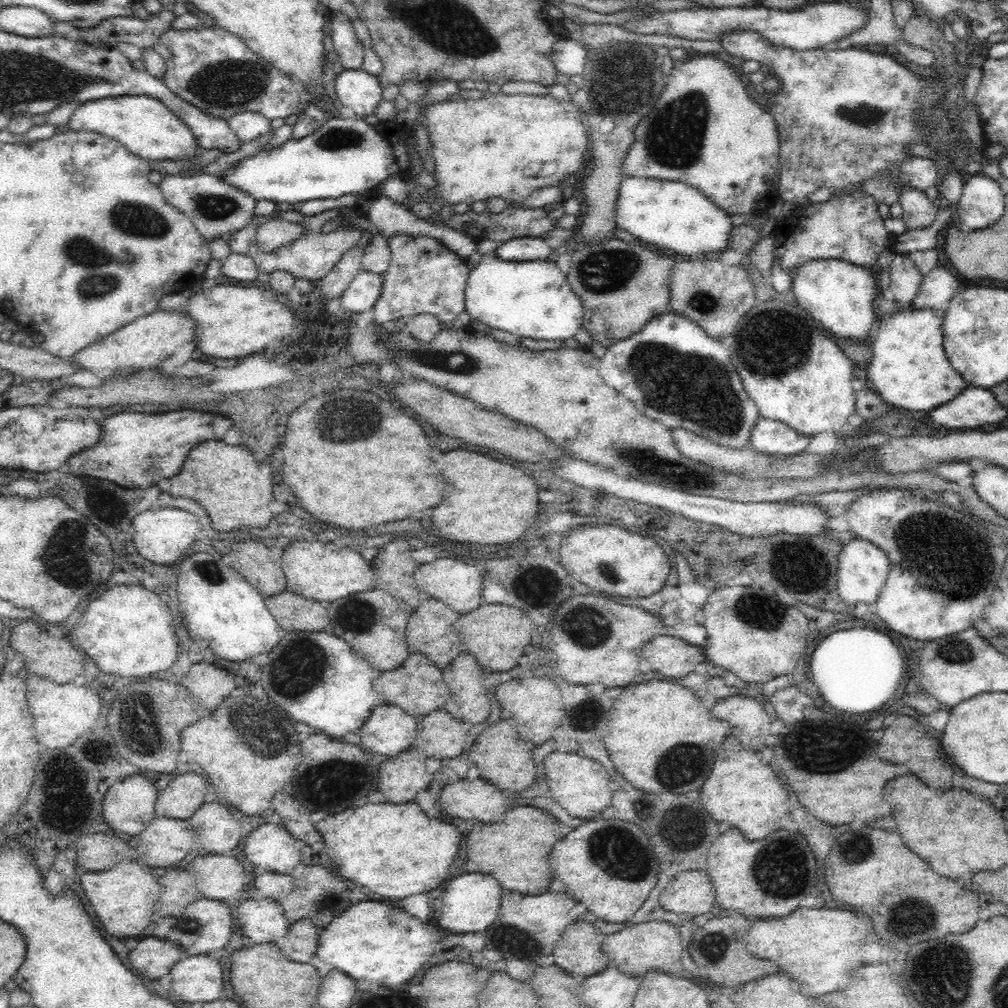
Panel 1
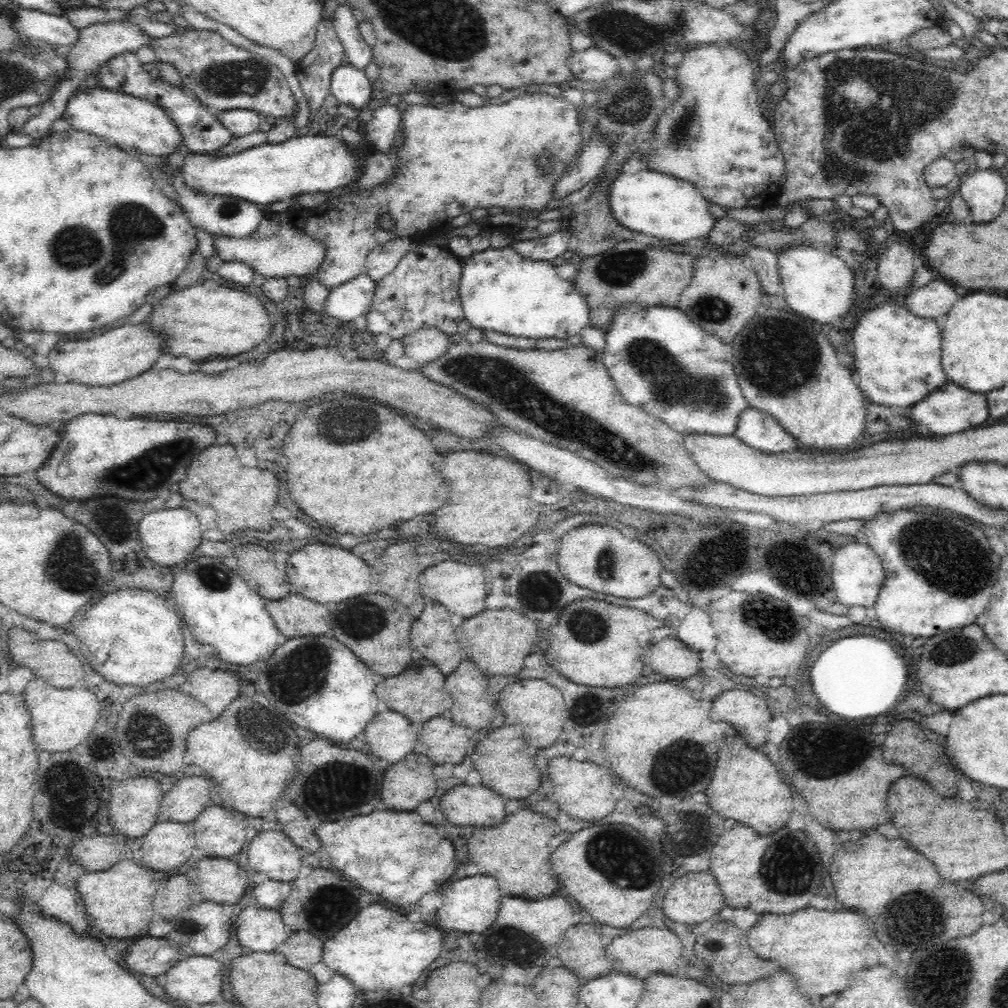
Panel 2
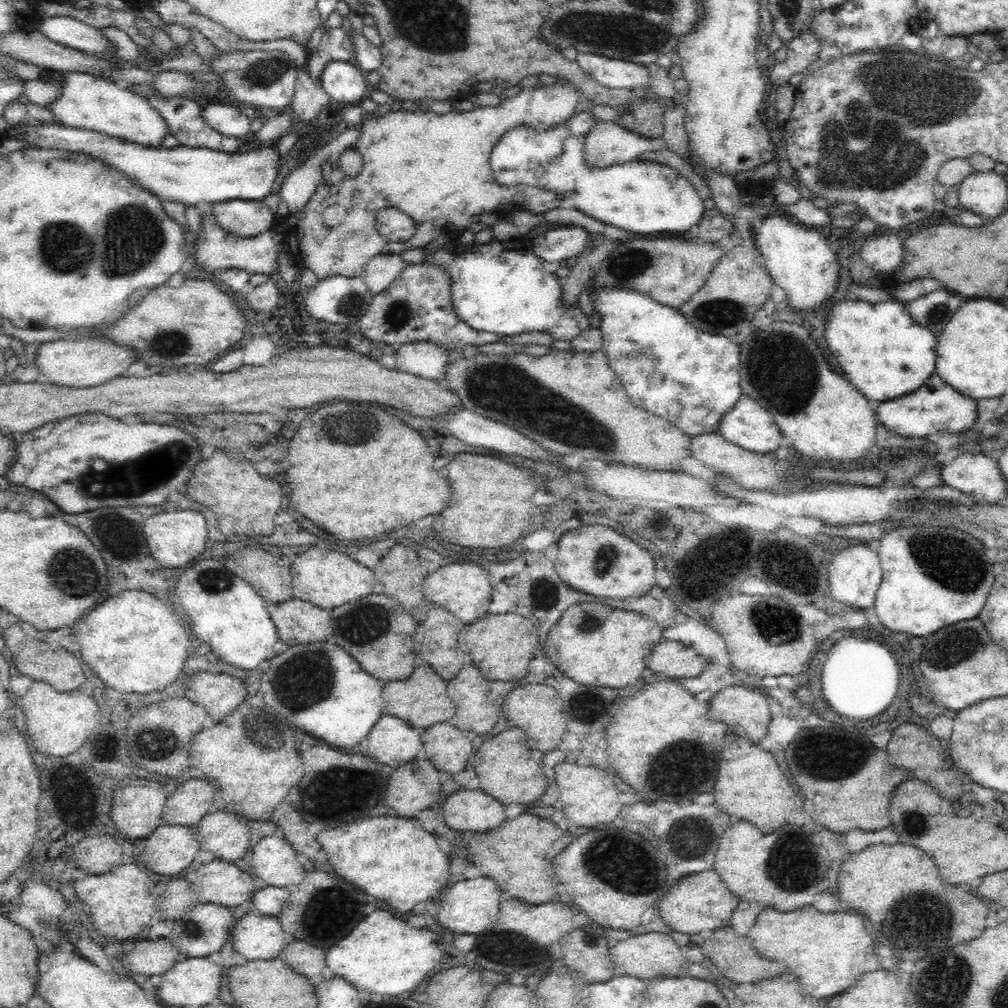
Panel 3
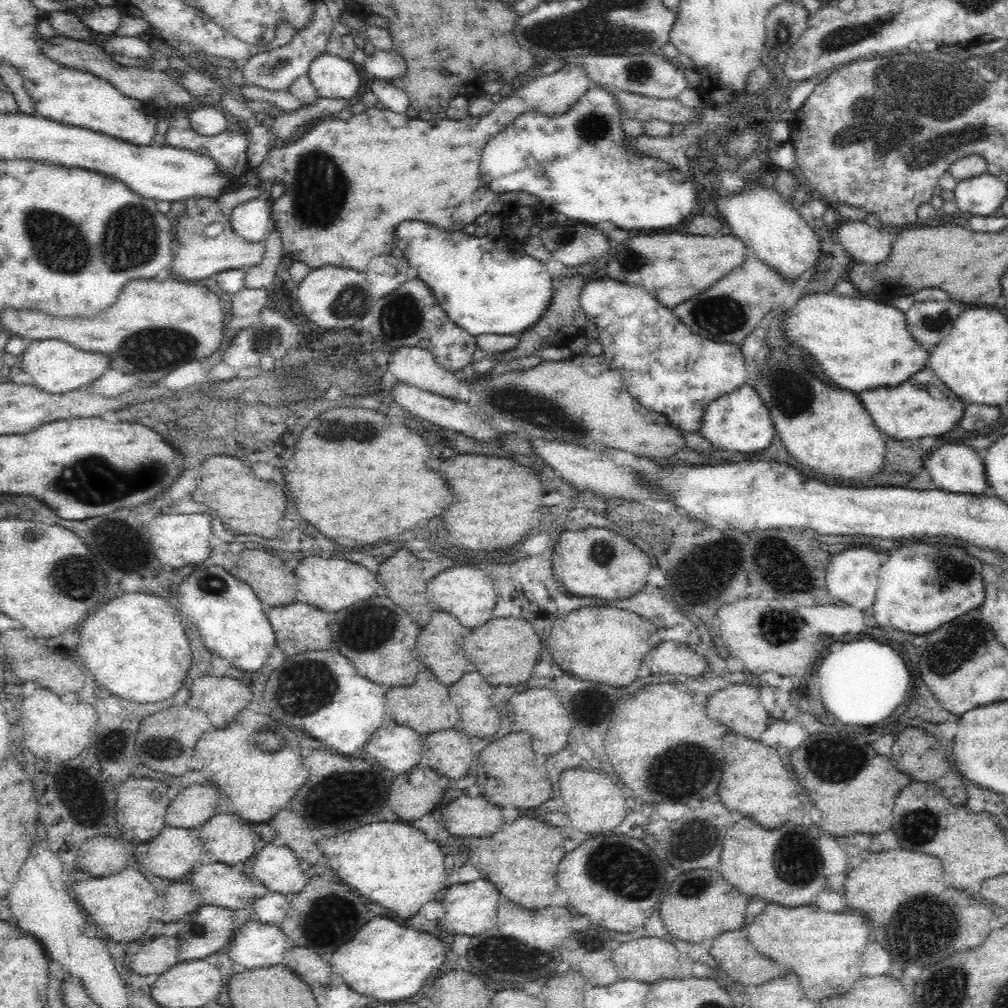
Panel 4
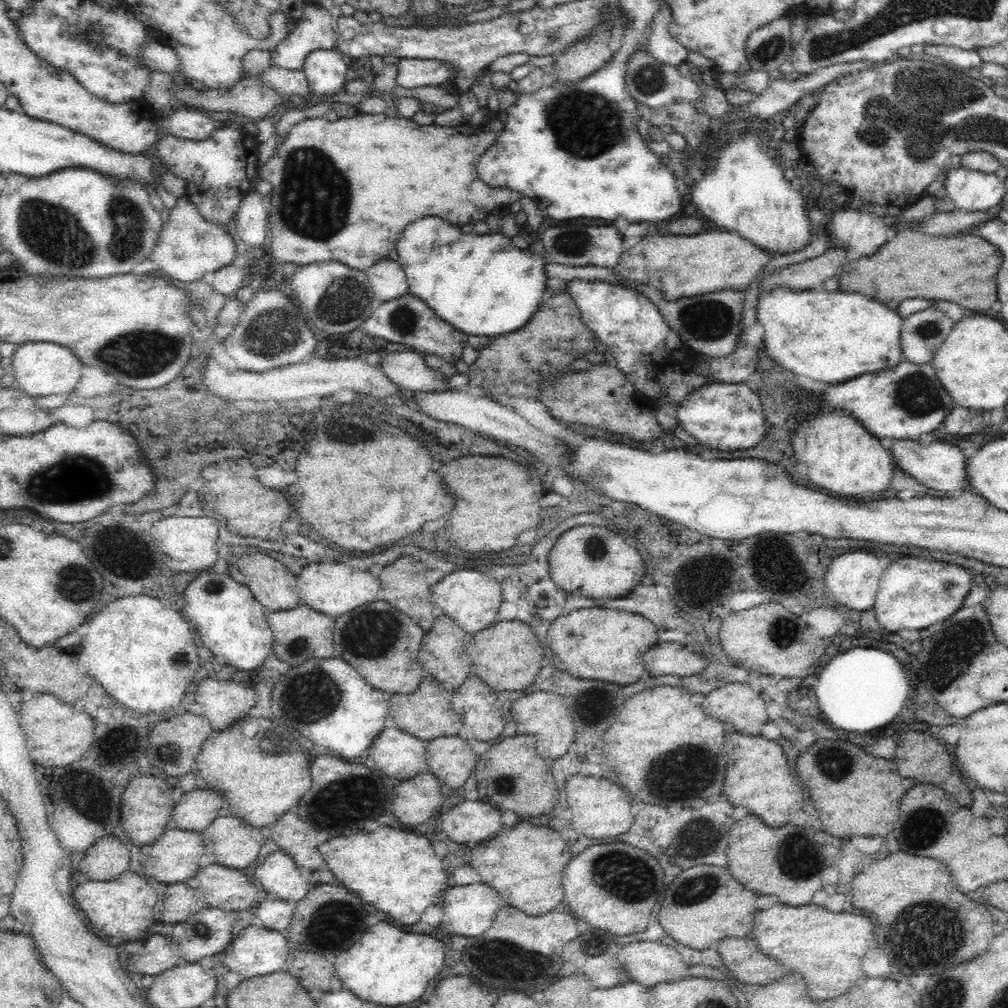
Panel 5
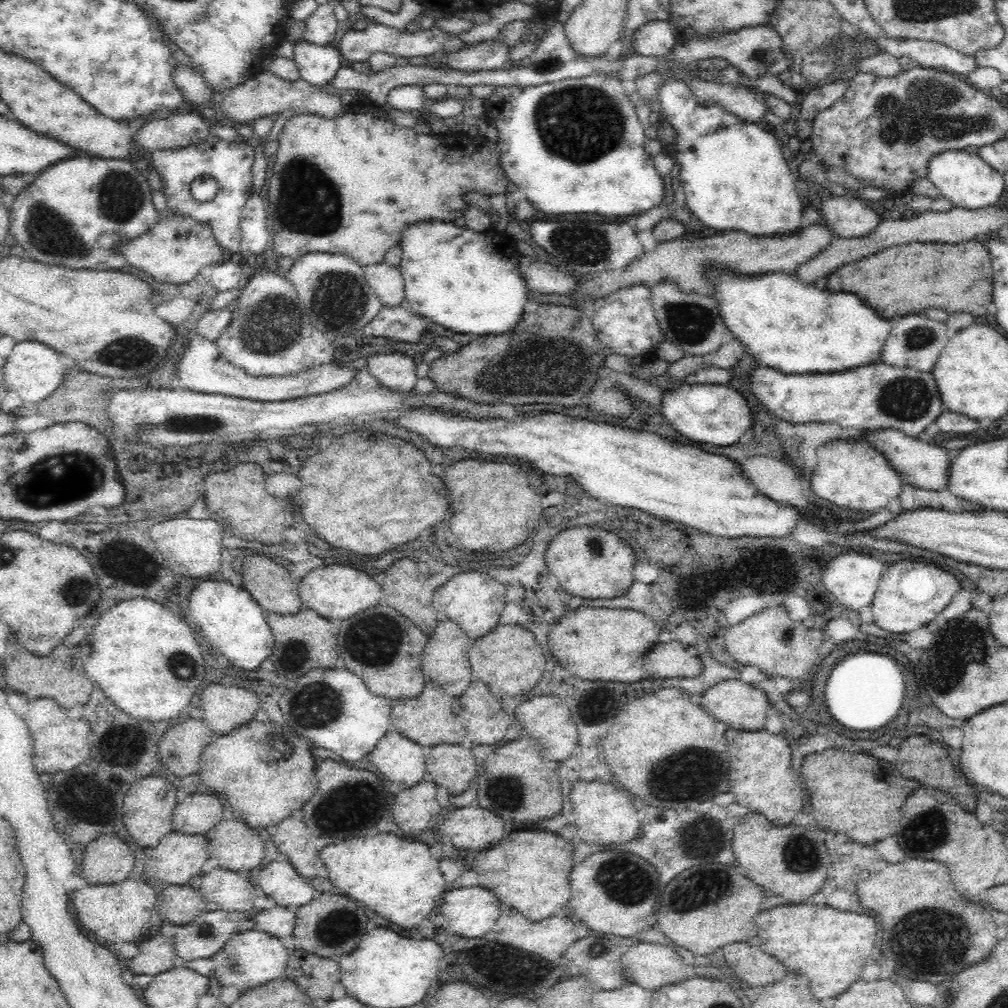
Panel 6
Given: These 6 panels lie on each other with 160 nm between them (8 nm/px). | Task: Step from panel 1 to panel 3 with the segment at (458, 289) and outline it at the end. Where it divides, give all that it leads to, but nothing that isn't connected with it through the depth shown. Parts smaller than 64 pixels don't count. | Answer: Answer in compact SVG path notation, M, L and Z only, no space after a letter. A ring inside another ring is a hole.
M425 262L407 266L384 292L373 296L368 312L359 320L360 330L370 343L399 346L411 342L432 342L444 347L448 354L467 345L480 346L496 342L499 336L478 332L456 316L452 308L450 277L439 268Z

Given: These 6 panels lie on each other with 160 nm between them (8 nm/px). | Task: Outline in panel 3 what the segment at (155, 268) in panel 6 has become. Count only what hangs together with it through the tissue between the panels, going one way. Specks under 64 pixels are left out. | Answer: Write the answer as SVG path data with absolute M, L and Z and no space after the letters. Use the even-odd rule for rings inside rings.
M209 207L202 208L202 226L201 232L196 234L196 242L194 244L194 259L197 268L201 270L214 270L220 272L226 269L246 270L251 275L259 272L262 274L270 274L277 279L278 272L278 253L287 251L286 238L288 227L280 226L282 234L275 230L266 230L261 234L253 237L239 237L223 230L222 227L215 222L213 214L209 212Z

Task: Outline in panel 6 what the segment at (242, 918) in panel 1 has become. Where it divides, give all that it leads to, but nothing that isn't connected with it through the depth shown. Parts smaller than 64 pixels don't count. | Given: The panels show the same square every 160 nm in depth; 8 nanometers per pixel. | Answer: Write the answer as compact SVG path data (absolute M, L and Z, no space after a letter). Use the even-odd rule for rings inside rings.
M251 929L234 933L226 946L211 956L211 961L218 984L222 988L233 986L242 994L245 990L284 977L288 957L279 938Z

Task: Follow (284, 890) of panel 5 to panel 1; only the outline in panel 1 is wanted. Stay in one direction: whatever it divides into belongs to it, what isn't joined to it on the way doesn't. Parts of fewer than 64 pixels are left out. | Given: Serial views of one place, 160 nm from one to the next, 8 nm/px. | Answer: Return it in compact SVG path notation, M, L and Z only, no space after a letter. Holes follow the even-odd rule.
M279 822L252 830L242 840L239 855L250 860L256 872L295 875L302 865L296 839Z

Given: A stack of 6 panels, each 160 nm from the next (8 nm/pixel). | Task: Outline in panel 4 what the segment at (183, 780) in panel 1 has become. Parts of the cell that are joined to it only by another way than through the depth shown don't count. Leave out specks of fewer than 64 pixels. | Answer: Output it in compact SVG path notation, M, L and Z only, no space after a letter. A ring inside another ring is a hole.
M192 784L186 787L167 808L165 824L180 828L198 829L216 814L218 790L209 785Z

